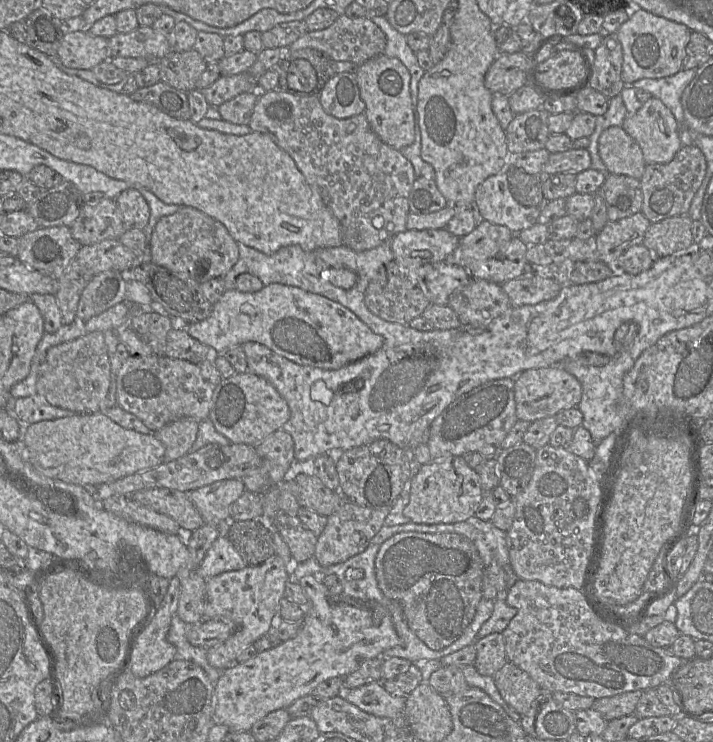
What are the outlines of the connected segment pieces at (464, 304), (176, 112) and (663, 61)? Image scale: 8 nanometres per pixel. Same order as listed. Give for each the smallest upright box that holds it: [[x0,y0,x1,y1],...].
[[447,278,511,325],[130,81,190,120],[616,9,691,85]]

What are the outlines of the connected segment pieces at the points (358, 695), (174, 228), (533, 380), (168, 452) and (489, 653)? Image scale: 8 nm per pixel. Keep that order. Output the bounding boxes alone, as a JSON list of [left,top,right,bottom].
[[338,681,406,718],[150,207,239,284],[514,367,582,420],[152,418,200,463],[474,633,508,677]]

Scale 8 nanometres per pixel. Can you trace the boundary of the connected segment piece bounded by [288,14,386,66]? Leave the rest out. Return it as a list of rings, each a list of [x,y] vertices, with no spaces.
[[[343,14],[328,28],[307,32],[296,40],[288,50],[312,48],[327,54],[335,62],[351,62],[359,66],[368,60],[383,55],[385,47],[386,36],[371,19],[349,18]]]

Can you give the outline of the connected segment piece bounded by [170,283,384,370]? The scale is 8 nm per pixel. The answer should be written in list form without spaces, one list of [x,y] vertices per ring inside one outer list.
[[[279,283],[264,286],[255,293],[240,292],[237,289],[226,290],[212,305],[210,316],[197,323],[180,323],[179,319],[170,318],[173,329],[184,328],[193,338],[218,353],[254,341],[299,365],[325,370],[337,370],[373,354],[382,347],[384,342],[382,336],[375,334],[352,311],[340,303],[299,287]]]

